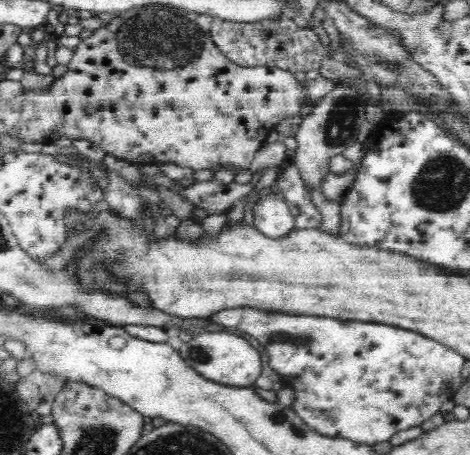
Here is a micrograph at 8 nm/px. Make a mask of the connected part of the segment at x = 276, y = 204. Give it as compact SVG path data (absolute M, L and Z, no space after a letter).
M265 192L253 210L254 227L266 238L280 241L297 229L295 210L282 197Z

